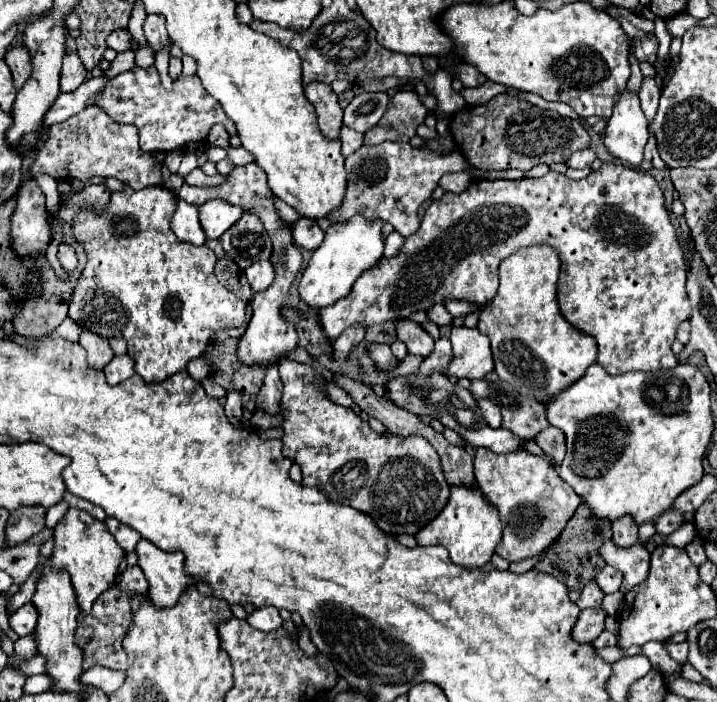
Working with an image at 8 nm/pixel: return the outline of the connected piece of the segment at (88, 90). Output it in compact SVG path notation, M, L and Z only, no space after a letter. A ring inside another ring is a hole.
M88 78L78 90L70 94L60 94L54 104L50 106L46 118L42 120L42 126L52 126L58 122L64 122L68 116L80 112L88 104L94 102L94 94L98 94L106 84L106 78Z

